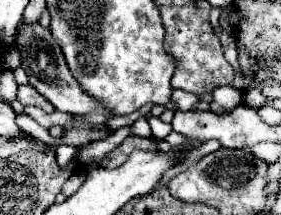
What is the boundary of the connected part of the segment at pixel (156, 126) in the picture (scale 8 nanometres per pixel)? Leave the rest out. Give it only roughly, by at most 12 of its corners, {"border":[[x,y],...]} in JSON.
{"border":[[157,117],[149,119],[151,131],[157,139],[171,133],[171,125]]}

